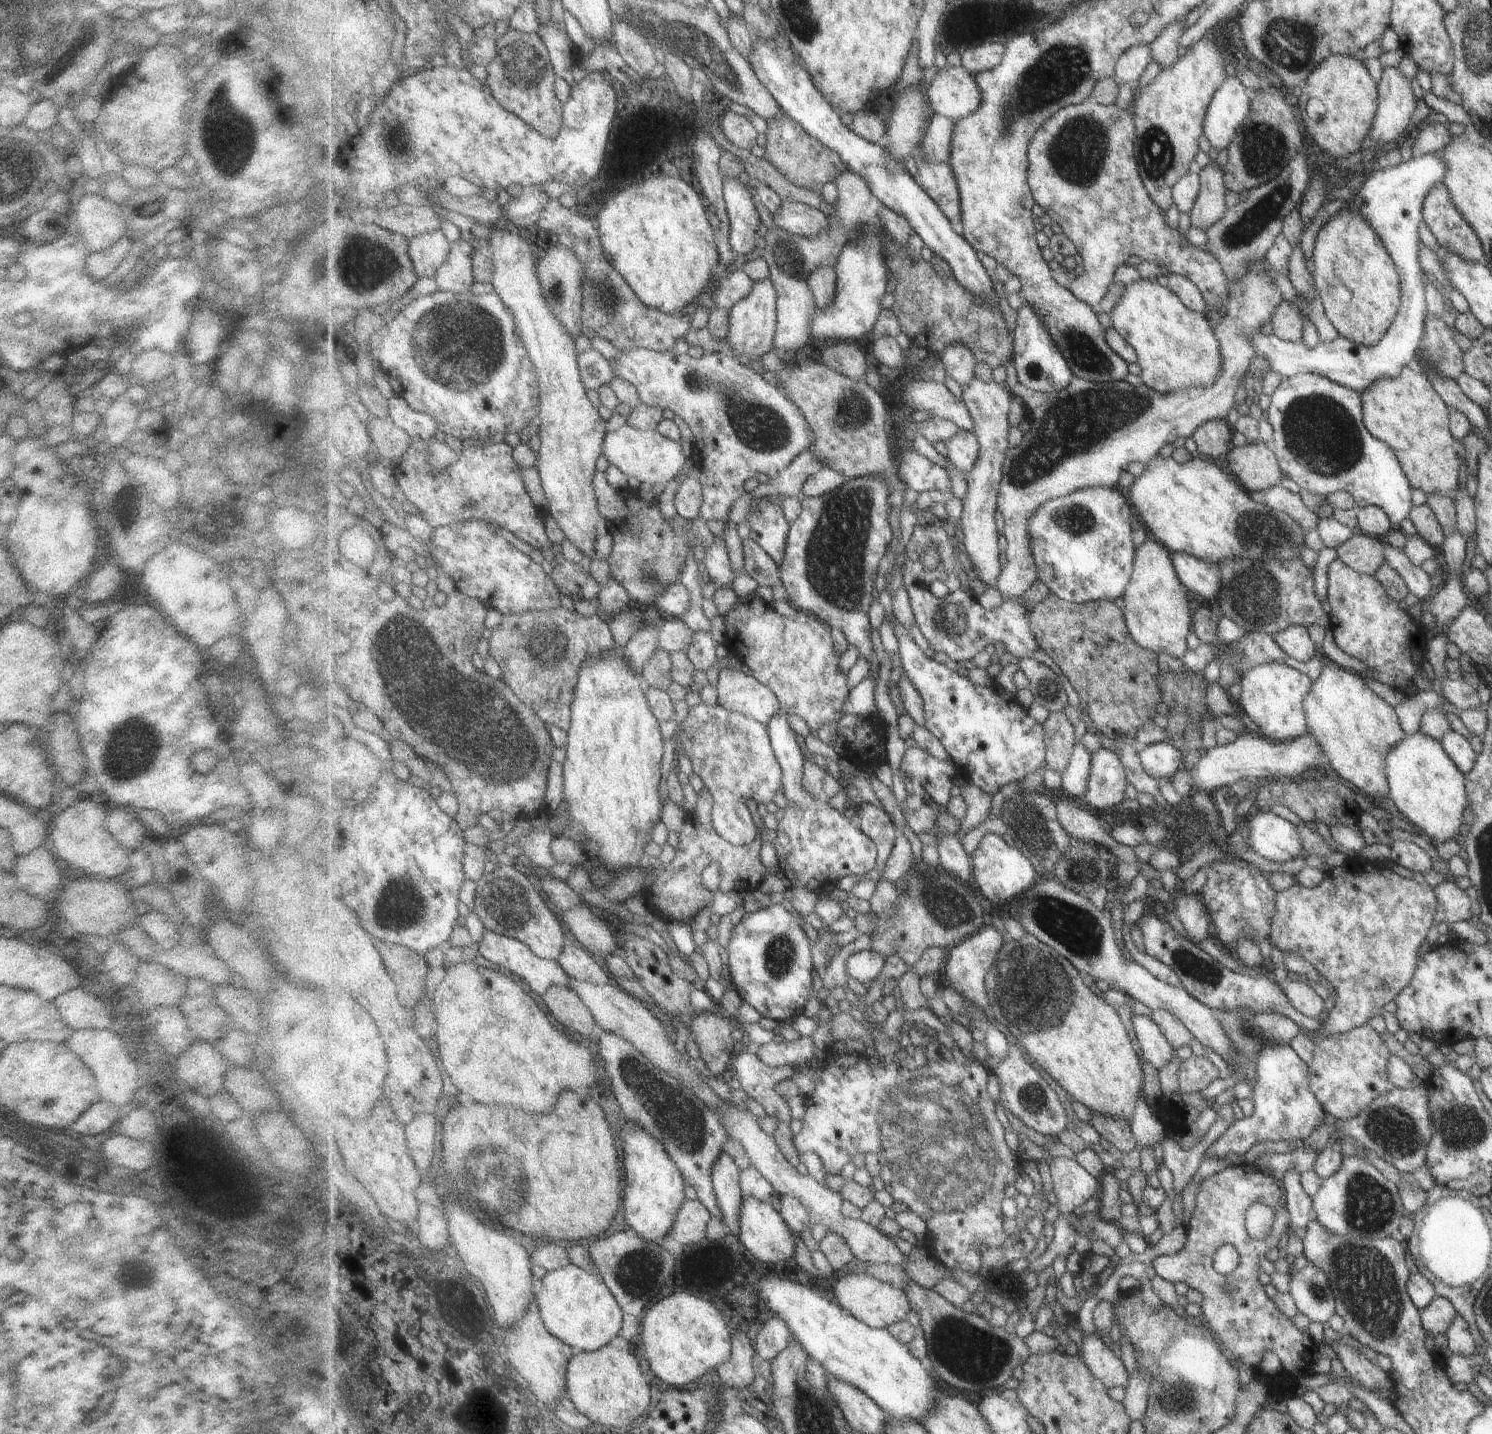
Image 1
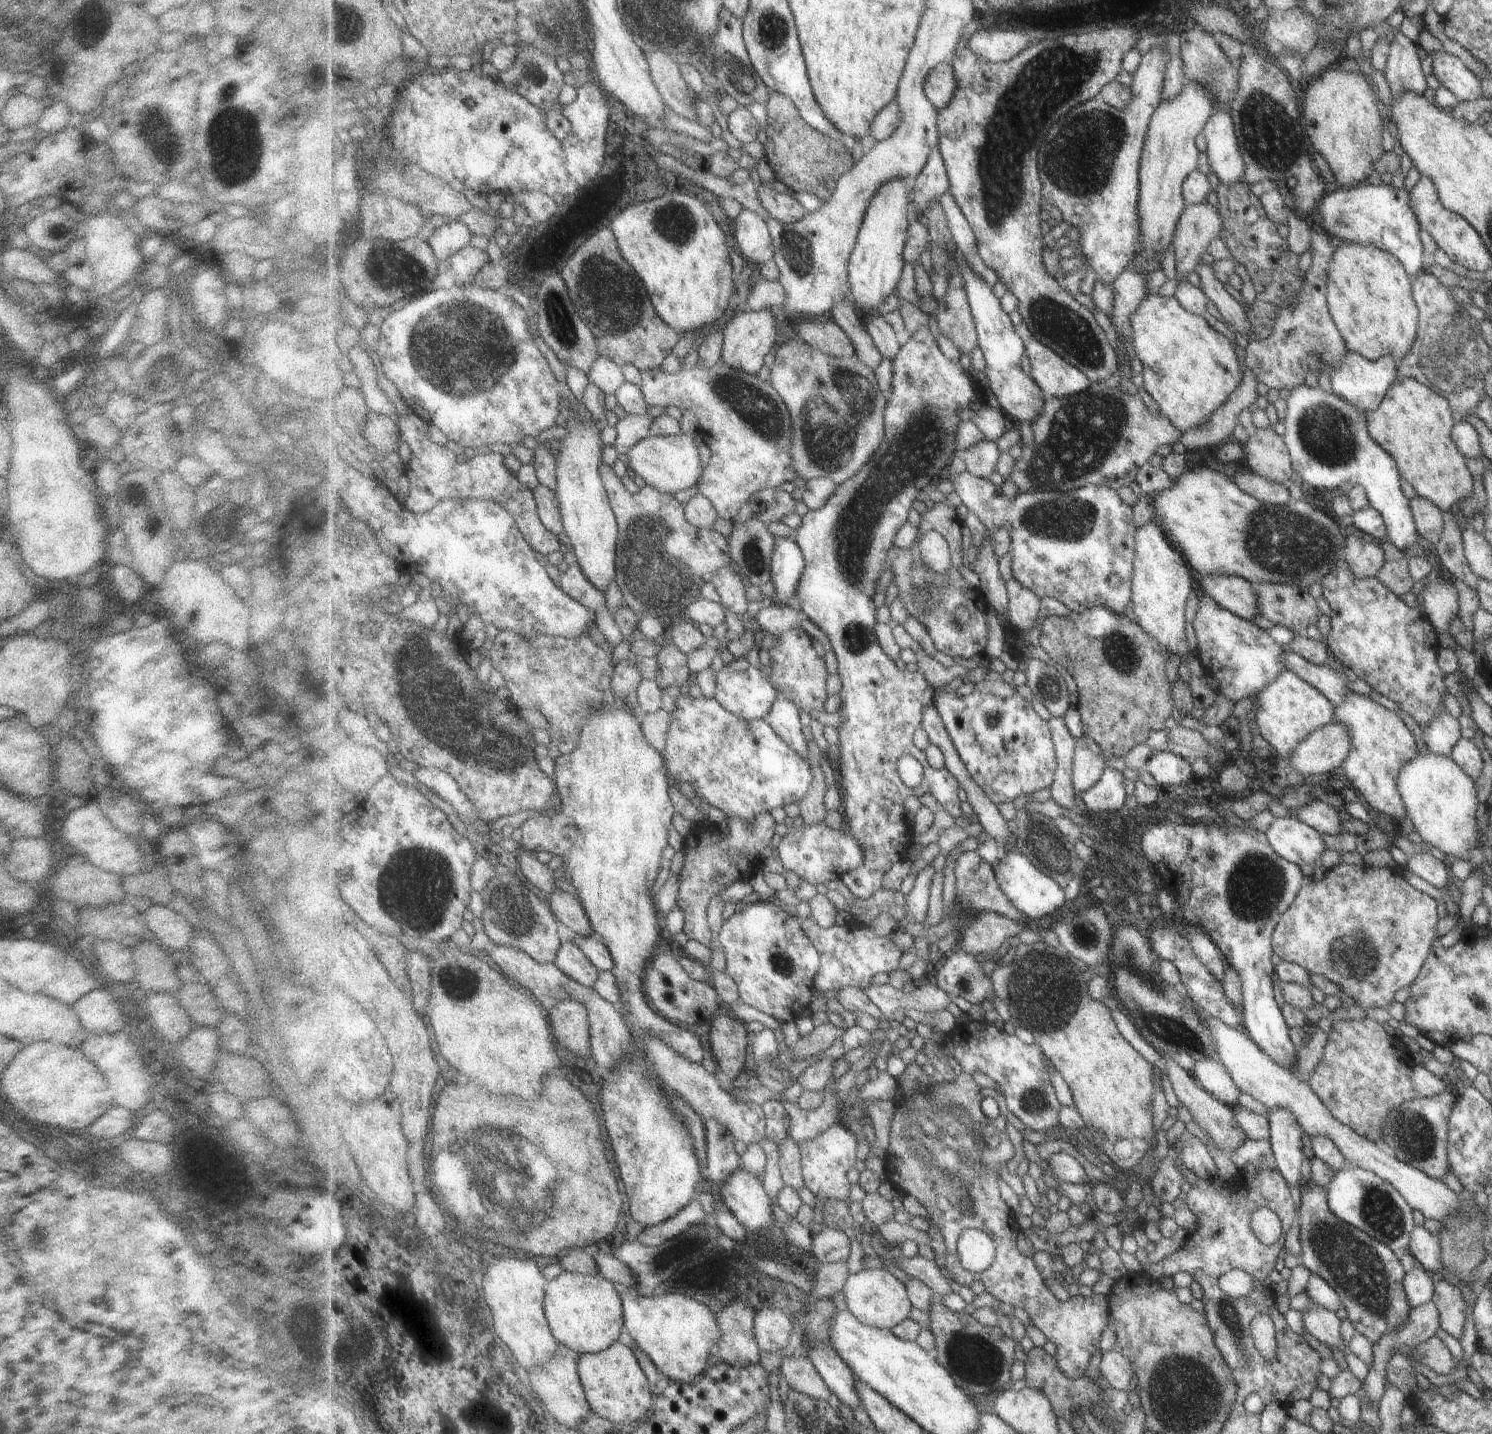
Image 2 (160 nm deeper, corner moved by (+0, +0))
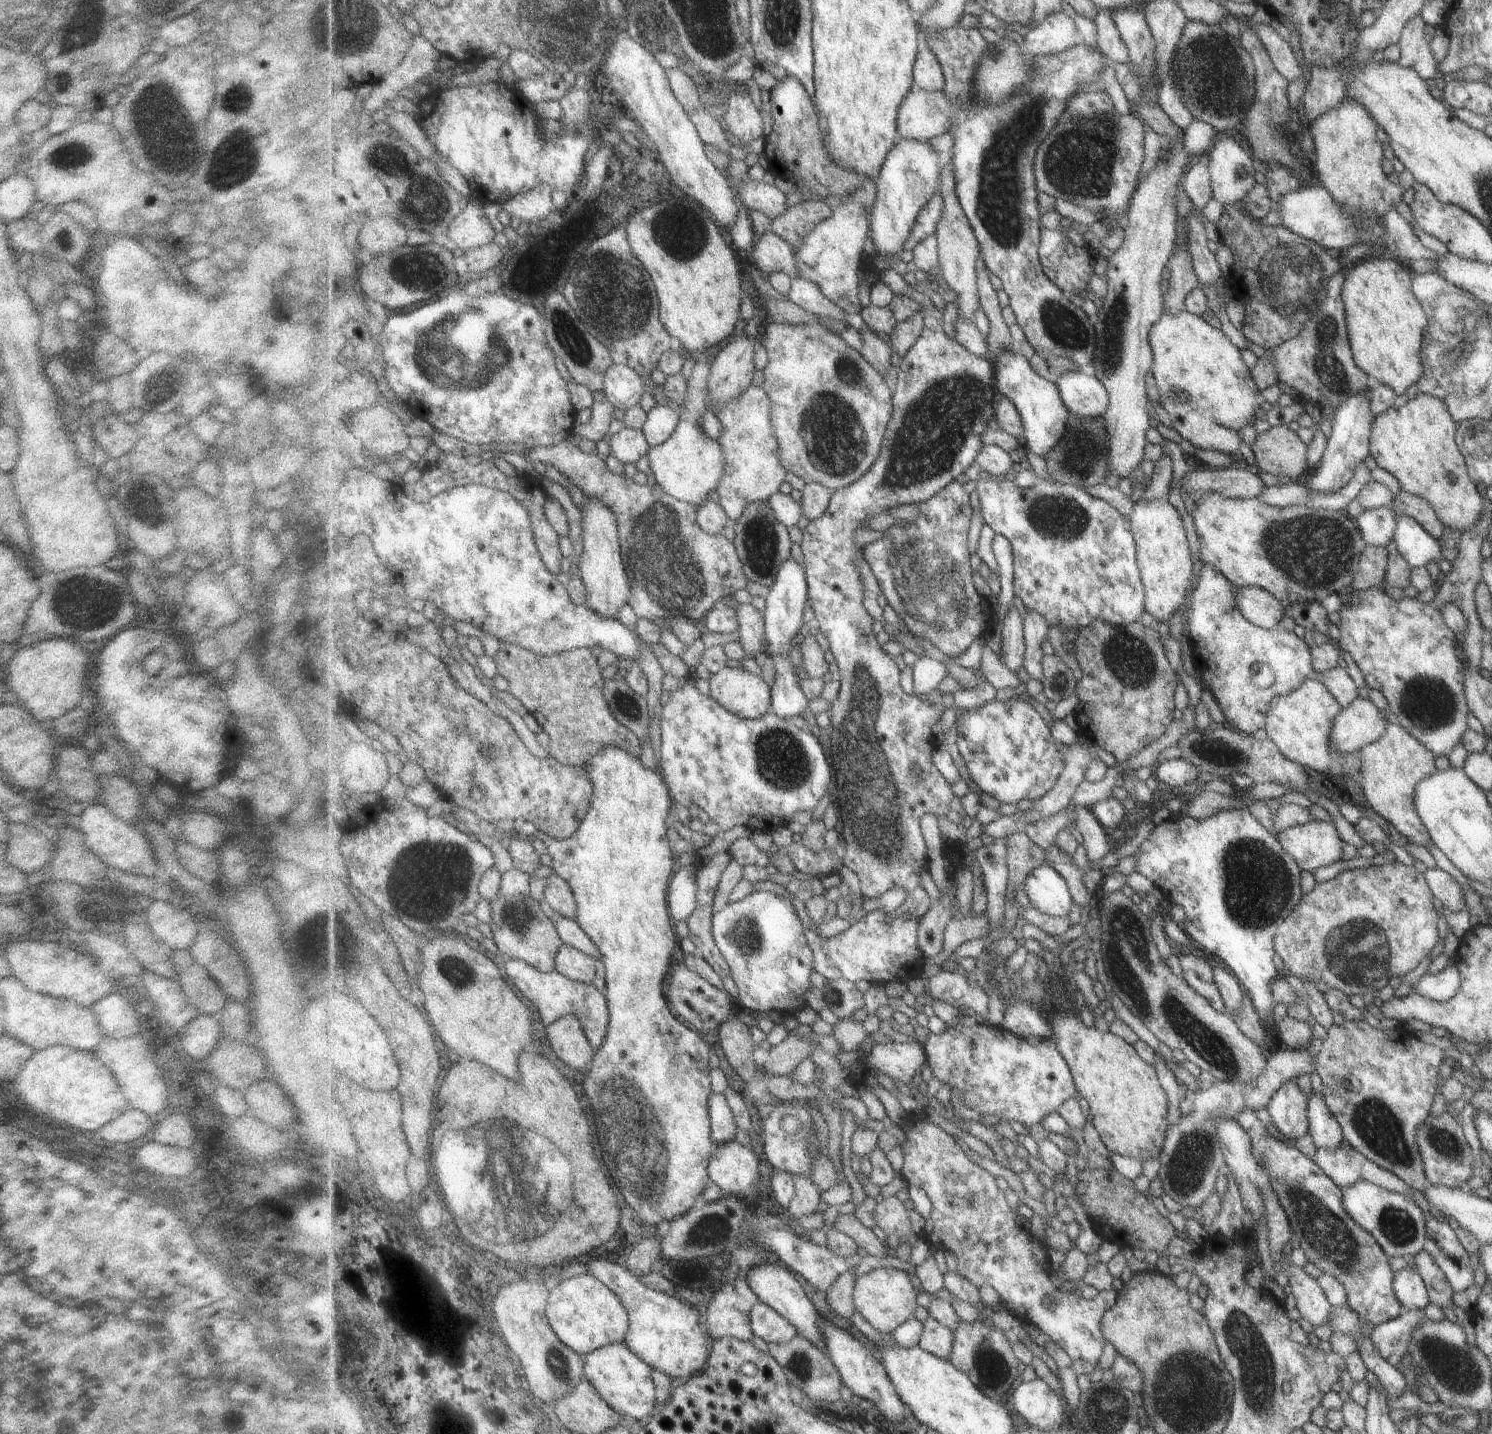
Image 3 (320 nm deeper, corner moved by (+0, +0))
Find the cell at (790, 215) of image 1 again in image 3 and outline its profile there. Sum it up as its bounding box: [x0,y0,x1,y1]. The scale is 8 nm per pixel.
[739,175,790,220]

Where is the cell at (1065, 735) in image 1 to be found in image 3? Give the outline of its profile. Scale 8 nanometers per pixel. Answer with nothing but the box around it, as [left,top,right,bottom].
[1073,806,1111,864]

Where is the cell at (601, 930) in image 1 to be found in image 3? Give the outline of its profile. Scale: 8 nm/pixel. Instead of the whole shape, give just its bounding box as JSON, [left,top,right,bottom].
[544,873,578,919]

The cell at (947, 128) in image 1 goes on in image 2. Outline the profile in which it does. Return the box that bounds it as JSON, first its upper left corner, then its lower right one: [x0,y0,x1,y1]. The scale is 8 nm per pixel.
[912,146,950,215]

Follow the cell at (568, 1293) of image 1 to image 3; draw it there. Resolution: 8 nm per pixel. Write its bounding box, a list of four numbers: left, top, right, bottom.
[546,1273,630,1355]

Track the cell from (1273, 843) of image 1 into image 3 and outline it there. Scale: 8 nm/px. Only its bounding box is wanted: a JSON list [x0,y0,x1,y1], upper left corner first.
[1271,820,1341,873]

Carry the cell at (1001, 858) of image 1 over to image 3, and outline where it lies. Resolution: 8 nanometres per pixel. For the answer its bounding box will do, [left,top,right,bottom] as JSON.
[1022,865,1074,917]

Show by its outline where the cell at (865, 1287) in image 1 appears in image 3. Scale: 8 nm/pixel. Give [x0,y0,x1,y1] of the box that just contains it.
[853,1268,917,1334]

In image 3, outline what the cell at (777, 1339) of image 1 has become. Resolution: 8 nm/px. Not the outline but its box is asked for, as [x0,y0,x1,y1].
[750,1302,799,1344]

